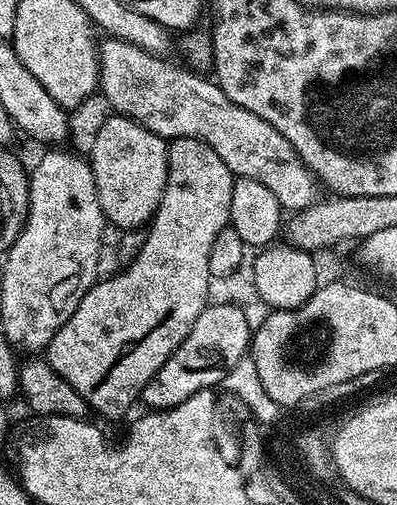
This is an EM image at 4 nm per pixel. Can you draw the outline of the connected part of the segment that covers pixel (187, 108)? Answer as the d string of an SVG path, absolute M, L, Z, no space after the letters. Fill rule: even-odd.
M103 37L98 48L98 80L100 94L110 101L111 111L136 119L141 126L161 138L196 138L208 144L212 152L216 152L216 156L220 156L220 160L228 164L235 178L247 178L265 184L275 194L276 200L280 200L283 211L297 212L319 201L318 179L306 167L304 160L300 160L296 148L292 148L292 144L288 144L288 140L284 140L284 136L280 136L280 132L276 132L276 128L272 128L268 120L256 116L256 112L248 112L240 104L224 96L217 81L166 61L170 60L144 52L144 48L136 48L136 44L128 44L119 38Z

